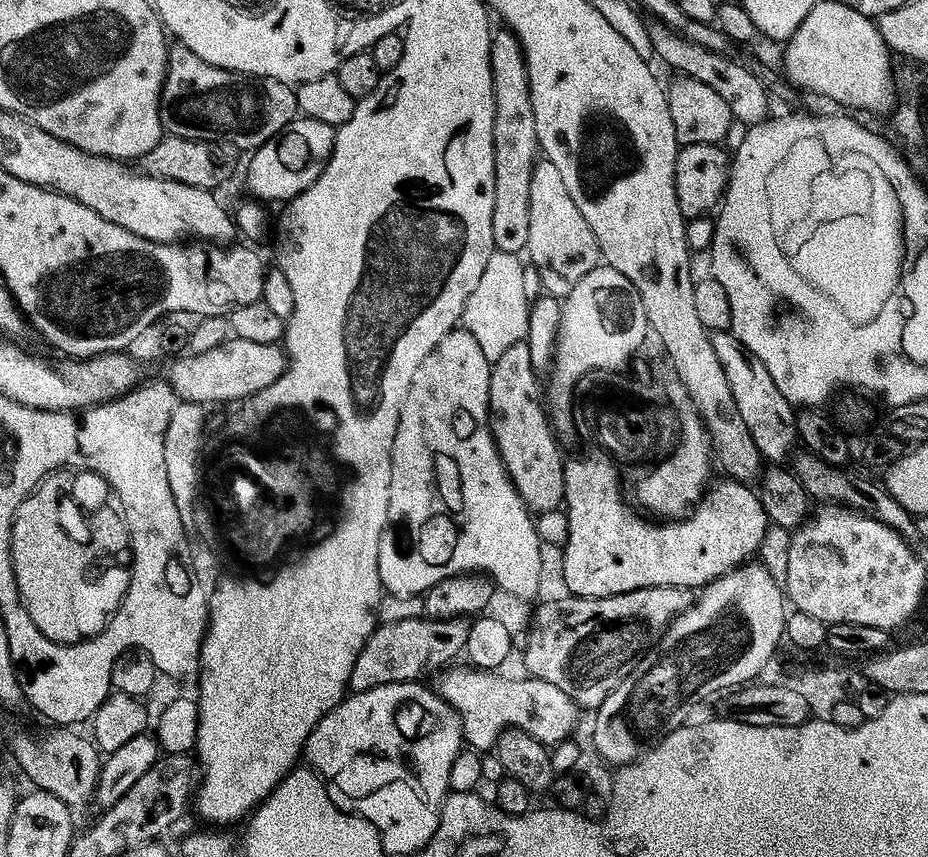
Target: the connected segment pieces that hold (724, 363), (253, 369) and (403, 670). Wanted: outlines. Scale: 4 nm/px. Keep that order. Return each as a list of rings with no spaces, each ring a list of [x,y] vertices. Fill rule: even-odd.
[[[731,331],[711,333],[714,354],[718,354],[718,362],[722,370],[726,370],[726,382],[730,382],[730,390],[734,394],[734,402],[738,406],[738,414],[742,414],[742,422],[746,422],[746,430],[750,438],[754,438],[754,446],[758,446],[761,457],[768,462],[784,462],[793,455],[792,447],[798,444],[796,432],[796,412],[782,390],[774,386],[774,378],[770,378],[770,370],[754,353],[748,351]]]
[[[229,339],[200,354],[184,354],[173,359],[172,373],[166,376],[172,391],[189,404],[224,404],[227,400],[247,401],[258,390],[270,386],[288,367],[288,357],[280,344]]]
[[[419,616],[393,624],[380,624],[372,631],[354,662],[354,670],[348,679],[349,689],[365,692],[379,684],[395,684],[397,680],[416,682],[423,672],[435,673],[451,665],[455,661],[452,659],[465,651],[471,624],[472,620],[463,616],[449,620],[430,620]]]

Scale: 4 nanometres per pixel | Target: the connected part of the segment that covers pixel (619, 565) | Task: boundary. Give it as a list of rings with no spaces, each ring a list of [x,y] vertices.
[[[592,456],[589,460],[571,460],[564,461],[564,499],[562,501],[563,511],[568,517],[568,537],[562,546],[564,552],[564,584],[569,593],[574,596],[613,596],[614,594],[622,594],[630,590],[638,590],[639,588],[649,588],[650,586],[674,586],[675,588],[691,588],[699,590],[712,580],[718,579],[722,574],[726,574],[731,568],[739,568],[741,564],[751,561],[753,557],[760,551],[760,543],[766,534],[769,526],[769,519],[759,495],[755,491],[751,492],[747,483],[724,478],[721,484],[716,484],[707,489],[703,493],[702,499],[691,509],[687,518],[673,519],[671,522],[654,522],[651,519],[643,520],[640,516],[635,516],[630,509],[624,505],[624,500],[620,497],[620,480],[616,477],[616,468],[611,464],[613,461],[599,460],[598,457]]]

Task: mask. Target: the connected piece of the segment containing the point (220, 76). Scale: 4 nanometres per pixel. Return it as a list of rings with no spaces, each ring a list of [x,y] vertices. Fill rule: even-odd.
[[[179,42],[168,49],[168,69],[164,75],[164,88],[160,92],[160,122],[169,136],[219,140],[233,144],[238,150],[255,150],[270,138],[279,136],[284,127],[292,123],[297,112],[295,91],[280,80],[269,76],[245,76],[242,72],[210,66],[210,62],[202,62],[194,50]]]

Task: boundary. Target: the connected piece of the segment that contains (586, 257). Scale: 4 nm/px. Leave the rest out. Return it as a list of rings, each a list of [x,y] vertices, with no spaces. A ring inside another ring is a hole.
[[[546,158],[537,159],[530,178],[530,238],[526,256],[540,271],[538,279],[543,291],[557,298],[568,296],[577,282],[602,260],[594,230],[590,230],[590,222],[582,218],[582,210],[578,210],[574,198],[570,198],[570,190],[566,190],[562,174],[554,162]]]

